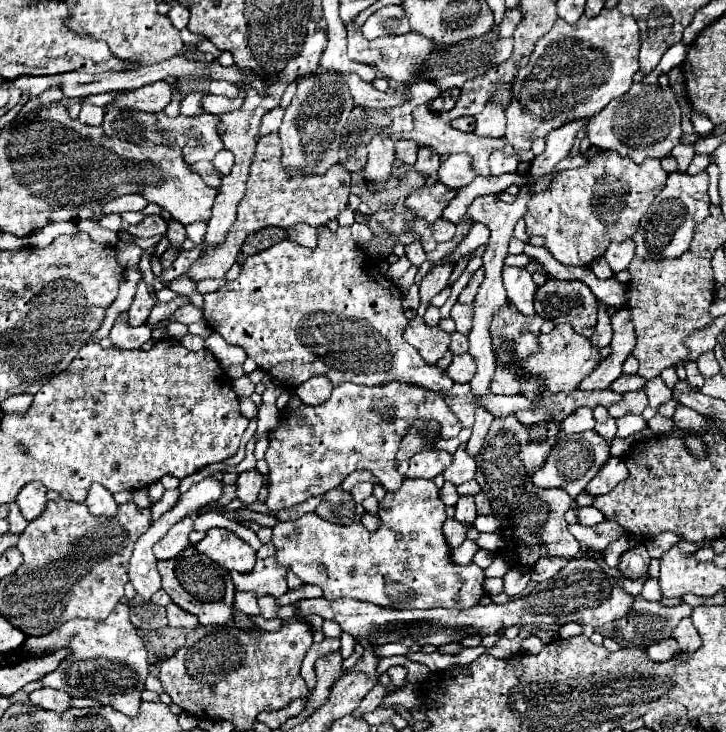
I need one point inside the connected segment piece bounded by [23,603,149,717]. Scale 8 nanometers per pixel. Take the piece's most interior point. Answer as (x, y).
(109, 663)

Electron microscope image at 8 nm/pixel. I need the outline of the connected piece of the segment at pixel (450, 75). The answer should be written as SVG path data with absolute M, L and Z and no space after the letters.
M347 23L347 35L349 35L349 57L353 61L371 63L381 73L385 73L385 77L399 83L411 83L417 77L423 77L437 83L441 89L461 87L465 81L485 75L489 69L493 69L493 65L501 65L513 53L513 37L507 37L507 39L497 37L495 29L485 33L485 37L459 41L457 45L451 45L441 51L435 47L431 39L421 37L419 33L389 35L389 37L379 37L369 41L361 35L361 29L357 29L353 23Z

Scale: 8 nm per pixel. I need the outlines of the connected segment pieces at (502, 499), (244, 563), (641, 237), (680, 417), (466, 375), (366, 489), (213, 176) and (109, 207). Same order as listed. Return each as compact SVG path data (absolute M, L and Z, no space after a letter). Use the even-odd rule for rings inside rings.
M499 417L491 423L489 433L483 441L481 455L475 457L477 473L475 481L481 485L481 491L489 497L493 509L517 521L517 535L529 547L537 543L545 543L549 549L549 557L565 557L573 559L577 555L579 541L569 533L565 513L571 509L573 499L563 489L539 489L533 485L531 477L545 457L557 443L557 435L561 431L559 421L545 423L549 429L549 441L529 441L529 425L521 425L517 417ZM569 499L569 501L567 501Z
M209 529L207 537L197 543L197 549L227 571L251 571L257 559L257 551L227 529Z
M707 171L691 177L685 173L671 173L667 177L665 189L655 197L649 211L643 215L633 241L637 245L639 255L647 259L665 259L665 257L681 257L693 239L693 229L705 217L709 217L709 195L707 195L709 177Z
M679 405L675 415L673 415L673 423L679 429L695 429L695 431L707 431L707 421L705 417L701 417L697 411Z
M463 353L463 355L455 355L453 357L453 363L451 367L445 371L453 381L457 383L469 383L473 379L473 373L475 373L475 361L469 353Z
M357 483L357 485L353 487L353 491L351 491L351 495L353 495L353 499L355 499L357 503L365 501L371 493L373 493L373 483Z
M199 161L199 163L191 165L191 169L193 169L195 173L199 173L201 179L203 179L207 185L211 185L213 189L219 189L219 185L221 185L221 173L215 169L215 165L213 165L211 161Z
M121 195L103 205L103 213L125 213L125 211L143 211L147 207L147 199L141 195Z

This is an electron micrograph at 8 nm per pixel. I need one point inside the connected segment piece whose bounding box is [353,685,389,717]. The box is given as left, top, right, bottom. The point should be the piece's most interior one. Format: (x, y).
(373, 699)

